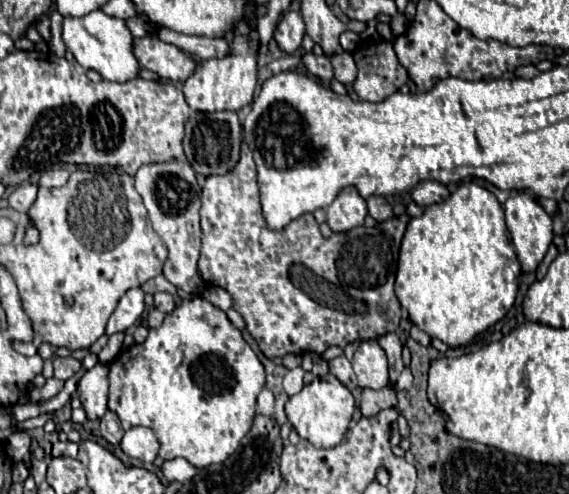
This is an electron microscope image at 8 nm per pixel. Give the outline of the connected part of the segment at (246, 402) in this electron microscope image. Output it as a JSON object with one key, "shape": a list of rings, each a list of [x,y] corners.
{"shape":[[[202,297],[182,301],[162,327],[152,329],[144,345],[122,351],[110,365],[108,409],[116,411],[124,429],[144,425],[154,431],[160,441],[160,457],[184,457],[194,467],[224,463],[248,433],[254,419],[256,397],[264,387],[264,367],[242,339],[242,333],[232,327],[226,313],[216,309]]]}

